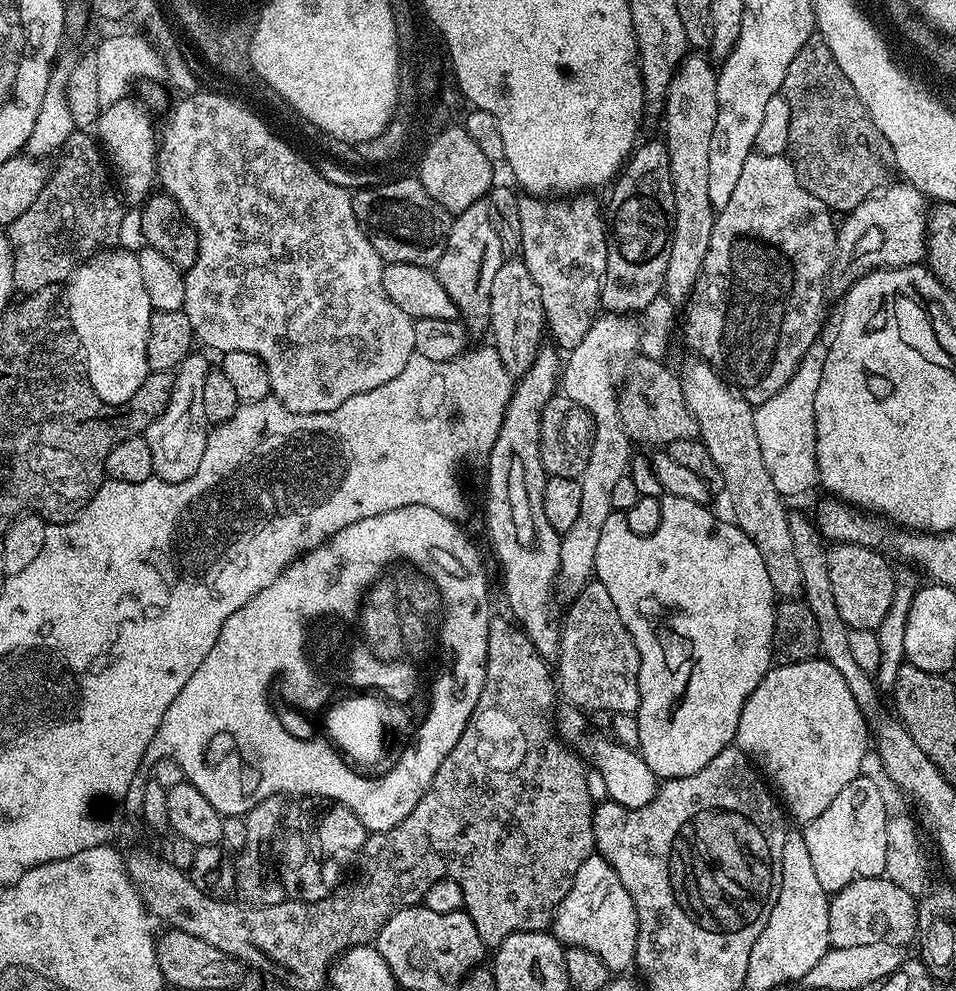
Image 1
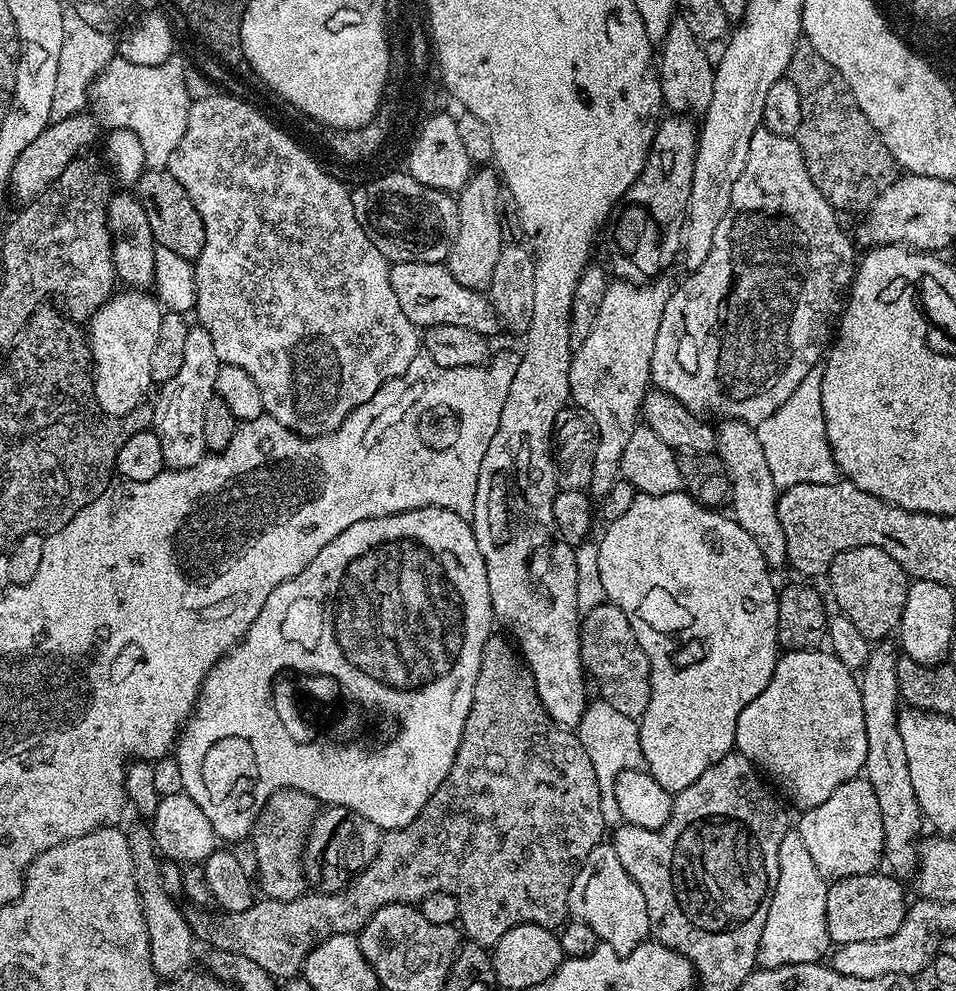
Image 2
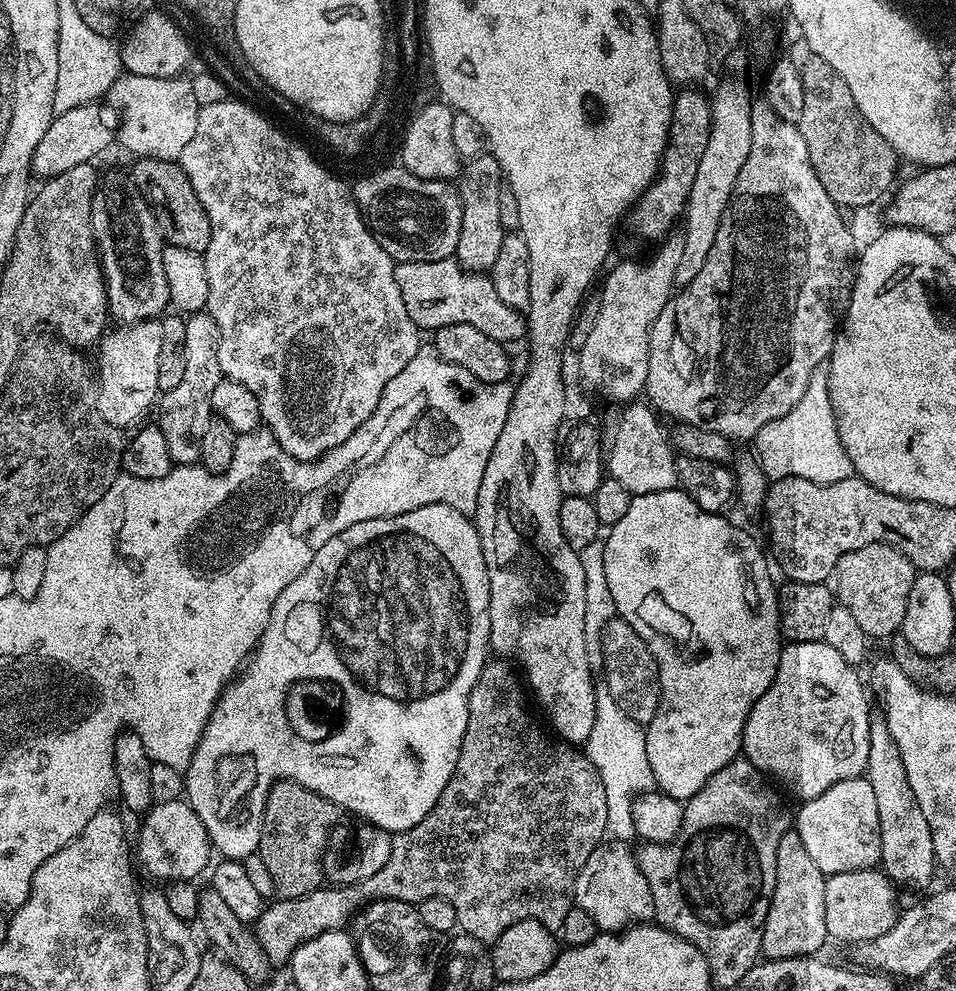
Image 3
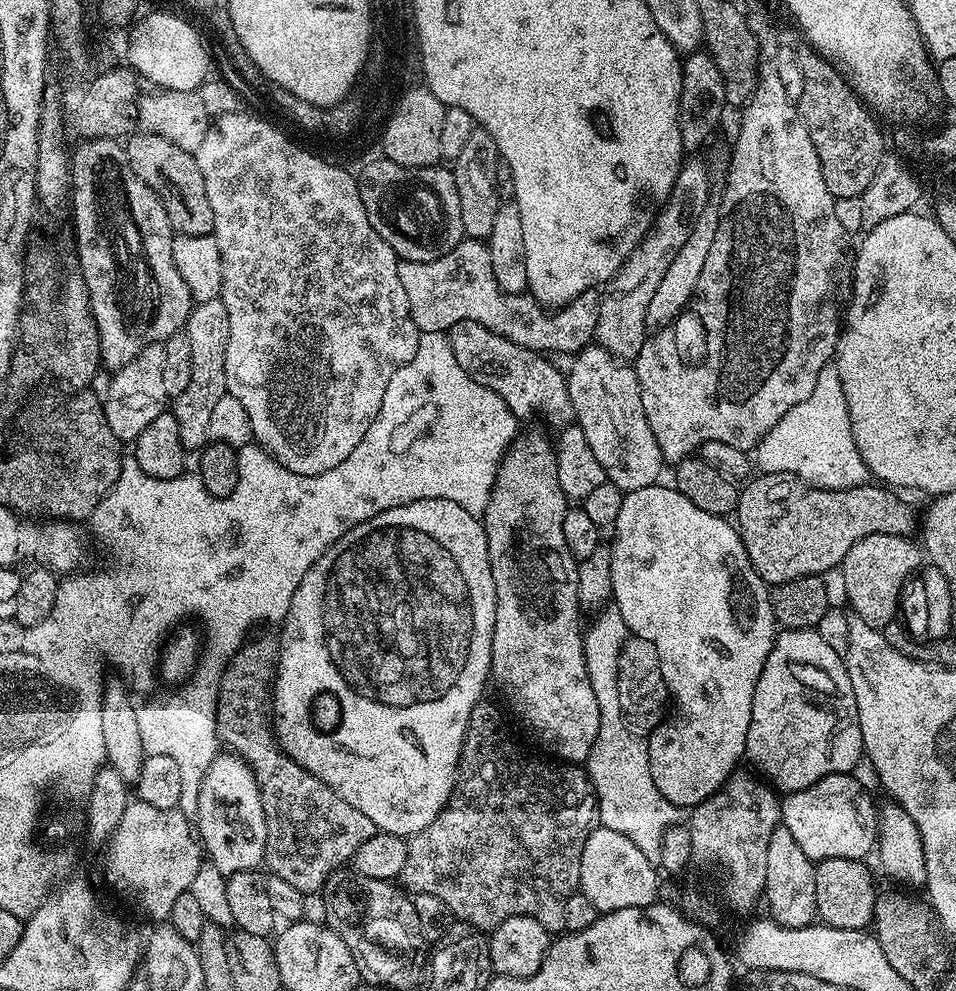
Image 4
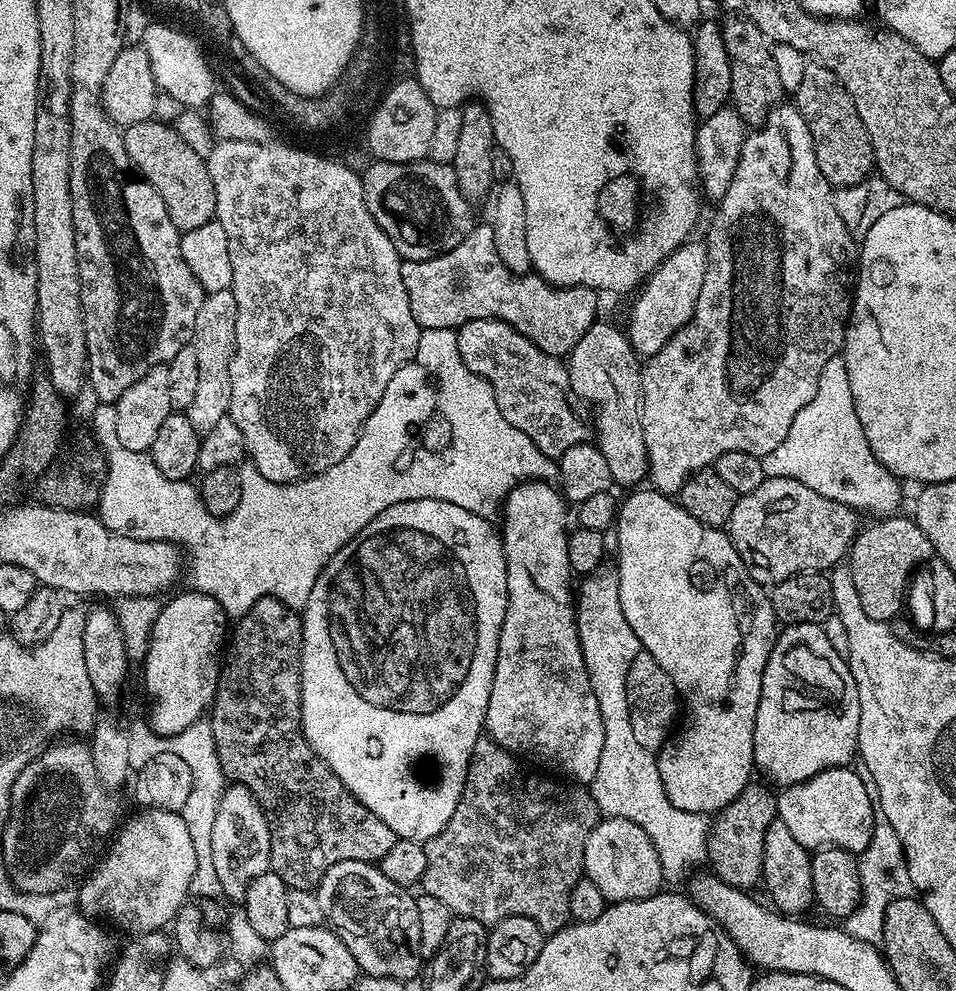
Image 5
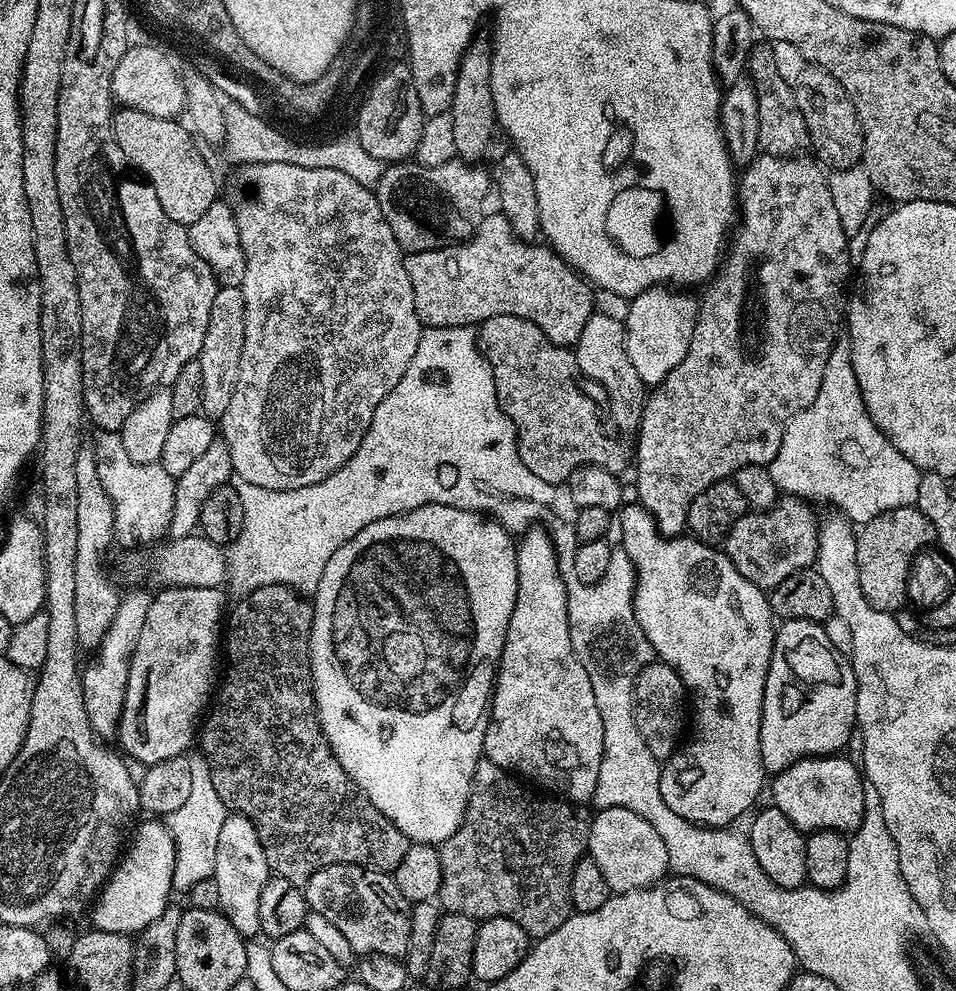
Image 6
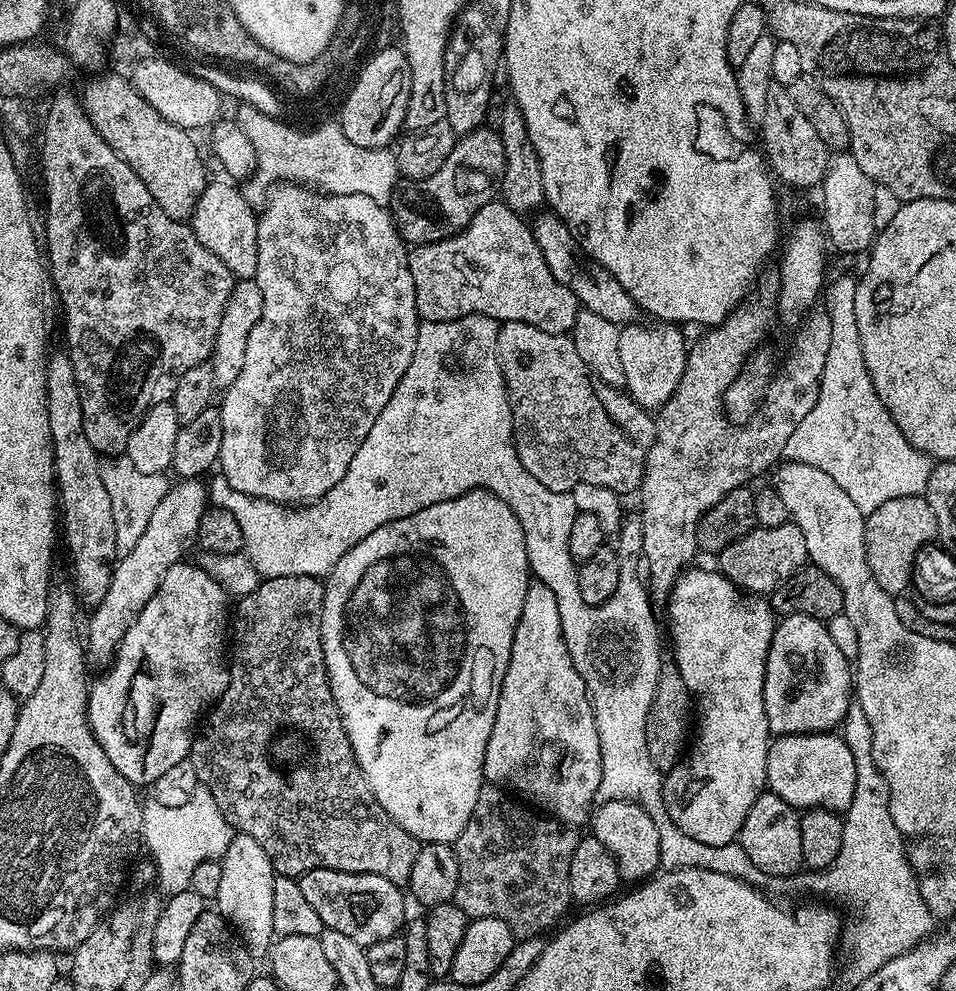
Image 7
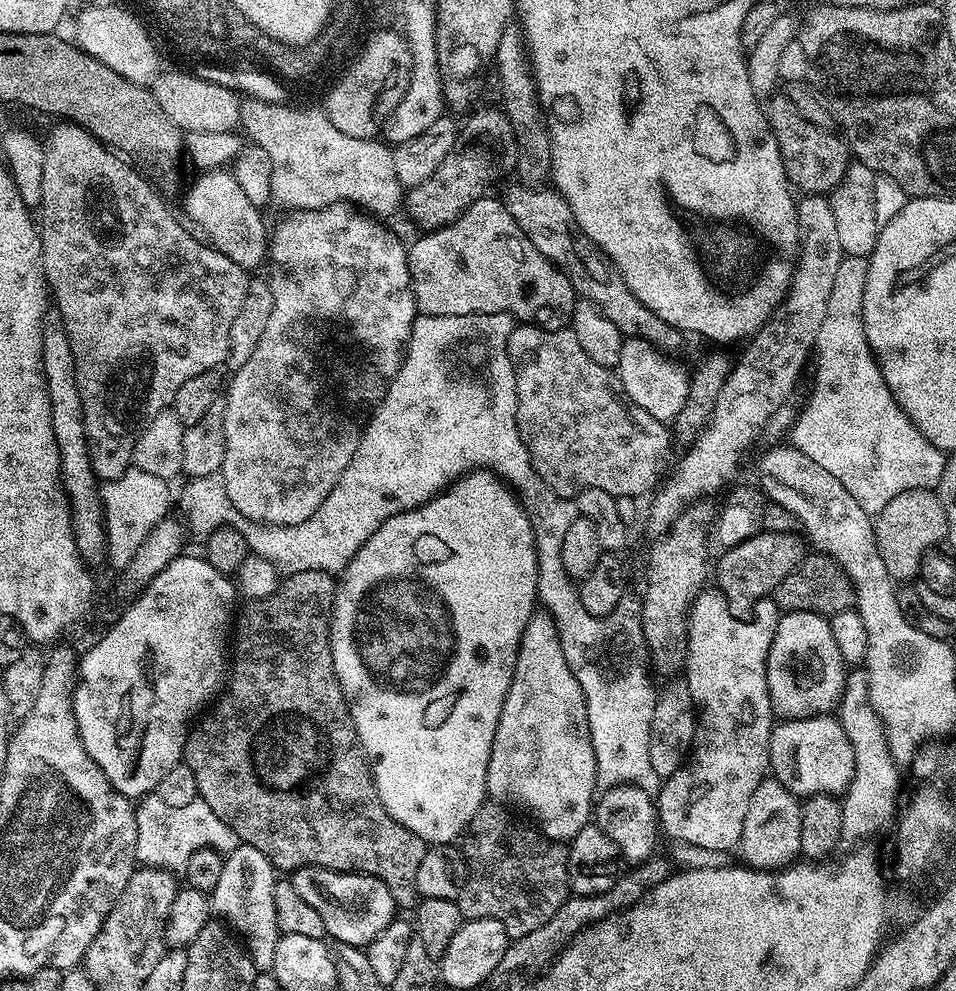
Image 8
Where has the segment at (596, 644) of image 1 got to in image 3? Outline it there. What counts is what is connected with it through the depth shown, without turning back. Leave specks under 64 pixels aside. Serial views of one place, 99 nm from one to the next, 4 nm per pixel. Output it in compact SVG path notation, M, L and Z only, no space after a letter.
M619 618L612 621L604 628L604 637L600 640L600 648L604 651L604 676L603 681L608 685L614 702L634 722L646 726L654 718L660 705L660 675L654 654L638 638L634 626Z

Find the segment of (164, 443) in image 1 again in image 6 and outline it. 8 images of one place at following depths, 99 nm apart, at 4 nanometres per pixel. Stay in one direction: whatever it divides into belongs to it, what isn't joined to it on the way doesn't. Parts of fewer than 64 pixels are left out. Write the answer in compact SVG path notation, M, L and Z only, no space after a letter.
M217 287L214 306L210 306L210 322L206 326L206 338L202 338L202 350L198 357L202 366L200 412L209 418L222 418L226 414L226 406L230 406L230 398L234 398L234 386L238 382L245 338L246 302L239 288Z

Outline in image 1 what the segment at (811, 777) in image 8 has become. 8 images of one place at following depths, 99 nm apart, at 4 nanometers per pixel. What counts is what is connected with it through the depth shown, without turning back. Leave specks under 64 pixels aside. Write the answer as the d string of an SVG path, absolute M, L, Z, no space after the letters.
M861 774L838 793L838 798L834 798L818 818L803 825L806 847L810 850L810 859L822 890L835 894L856 880L884 876L889 815L883 790L867 774Z

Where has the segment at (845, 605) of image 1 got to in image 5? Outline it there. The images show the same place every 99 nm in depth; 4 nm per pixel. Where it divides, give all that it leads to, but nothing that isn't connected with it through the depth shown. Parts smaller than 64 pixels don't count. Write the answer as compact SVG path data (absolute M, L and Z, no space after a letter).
M901 514L880 518L869 528L861 527L856 533L851 549L846 557L846 566L852 571L854 590L858 590L858 602L870 618L890 622L901 615L904 604L904 591L908 588L908 575L920 563L931 561L934 553L930 538L922 534L915 519L908 520Z

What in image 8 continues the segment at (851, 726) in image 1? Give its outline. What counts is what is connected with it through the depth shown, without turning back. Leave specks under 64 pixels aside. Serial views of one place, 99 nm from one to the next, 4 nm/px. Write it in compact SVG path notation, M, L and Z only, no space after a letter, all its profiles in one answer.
M785 612L776 621L774 642L768 651L768 693L773 713L780 720L801 720L831 713L839 705L844 692L846 665L834 643L832 625L813 612Z

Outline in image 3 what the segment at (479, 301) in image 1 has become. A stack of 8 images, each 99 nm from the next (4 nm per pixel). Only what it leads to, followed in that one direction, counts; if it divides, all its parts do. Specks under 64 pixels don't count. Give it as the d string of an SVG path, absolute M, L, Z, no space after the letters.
M491 154L471 157L460 170L458 191L462 206L462 230L458 230L455 259L472 274L484 274L492 269L494 258L498 258L498 250L502 247L502 238L506 235L498 211L498 188L501 181L500 167Z

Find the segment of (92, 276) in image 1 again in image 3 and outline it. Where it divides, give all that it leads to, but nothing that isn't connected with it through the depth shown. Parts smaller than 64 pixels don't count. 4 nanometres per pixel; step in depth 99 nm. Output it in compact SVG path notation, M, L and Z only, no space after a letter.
M143 320L139 324L129 327L124 332L105 335L98 345L100 351L100 376L98 383L101 393L98 395L98 409L102 418L106 418L117 430L124 430L127 424L136 426L145 419L148 407L155 405L158 400L160 387L158 386L158 357L162 347L162 326L160 320Z

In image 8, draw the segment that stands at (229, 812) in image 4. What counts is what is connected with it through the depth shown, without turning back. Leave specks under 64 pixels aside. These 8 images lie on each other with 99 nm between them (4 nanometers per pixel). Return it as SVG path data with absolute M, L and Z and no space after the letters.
M243 842L223 859L222 874L210 893L212 911L229 929L235 930L246 941L248 954L256 971L267 972L274 962L274 946L278 946L282 935L274 918L277 869L273 868L262 850L254 850L254 846Z

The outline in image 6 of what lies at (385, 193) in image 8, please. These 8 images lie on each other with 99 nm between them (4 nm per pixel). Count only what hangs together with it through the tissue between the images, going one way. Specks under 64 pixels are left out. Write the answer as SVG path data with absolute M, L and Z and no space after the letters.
M230 99L224 100L222 118L224 119L223 147L228 148L229 158L237 160L237 165L290 162L294 166L342 170L342 174L350 174L354 182L367 188L379 184L380 175L384 173L385 165L382 161L374 158L374 154L362 150L360 141L351 135L344 136L341 140L328 140L325 144L295 144L280 133L283 131L275 123L269 122L261 114L251 113L250 110L246 110L244 106Z

